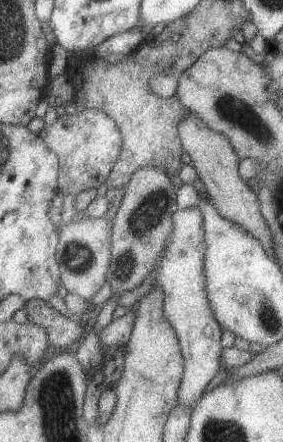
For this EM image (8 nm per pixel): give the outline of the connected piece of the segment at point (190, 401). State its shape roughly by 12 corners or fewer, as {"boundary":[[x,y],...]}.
{"boundary":[[179,210],[147,283],[114,294],[133,309],[157,284],[186,359],[180,403],[222,376],[226,332],[206,274],[206,217]]}

